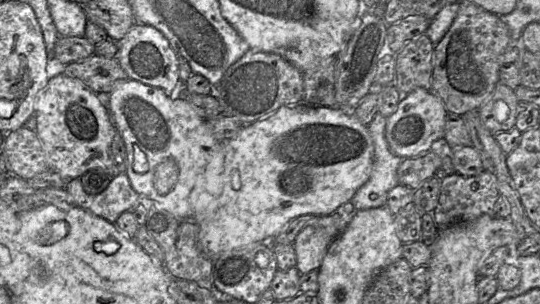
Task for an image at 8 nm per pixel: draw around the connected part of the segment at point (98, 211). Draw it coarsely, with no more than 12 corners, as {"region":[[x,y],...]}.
{"region":[[126,172],[97,195],[80,178],[65,187],[74,205],[115,223],[140,195]]}

